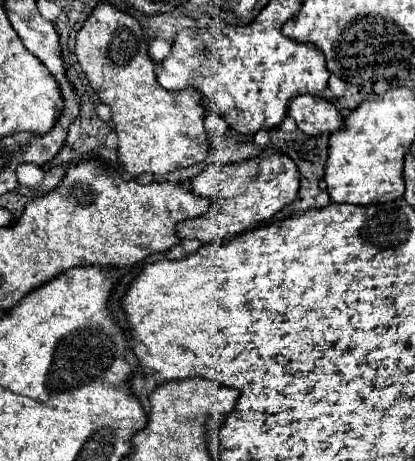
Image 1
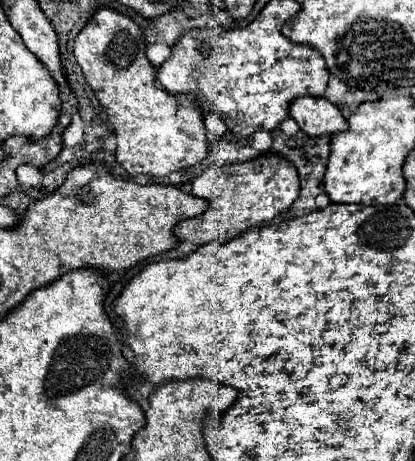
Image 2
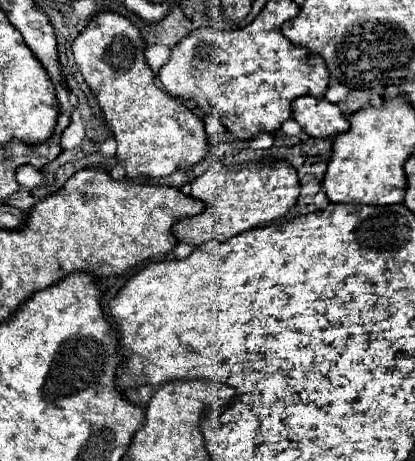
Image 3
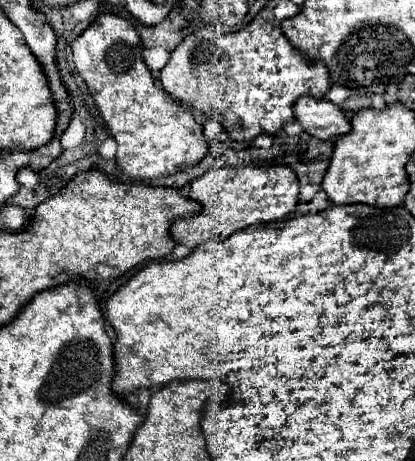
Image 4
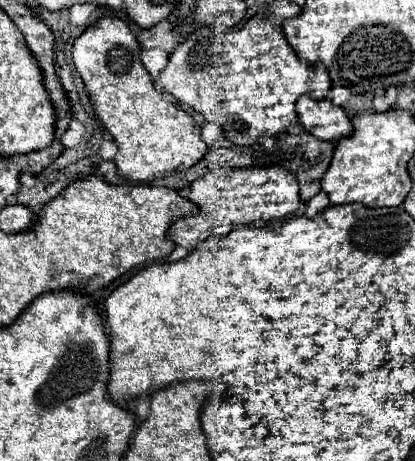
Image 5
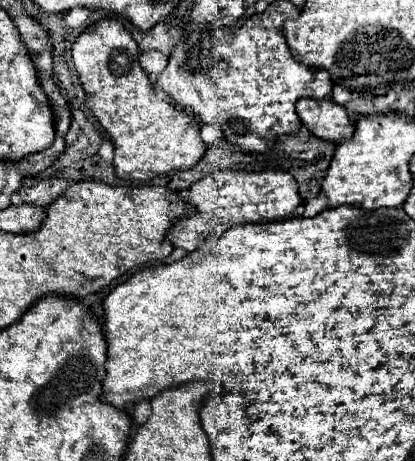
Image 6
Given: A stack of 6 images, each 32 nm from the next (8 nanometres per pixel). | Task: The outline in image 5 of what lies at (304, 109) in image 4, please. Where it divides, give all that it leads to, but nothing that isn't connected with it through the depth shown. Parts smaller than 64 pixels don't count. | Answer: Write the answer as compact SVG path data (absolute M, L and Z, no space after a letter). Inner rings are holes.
M302 96L296 102L296 114L304 130L320 140L336 142L340 138L352 136L354 132L346 112L340 106L334 106L328 98L314 100L314 98Z

